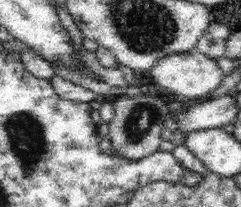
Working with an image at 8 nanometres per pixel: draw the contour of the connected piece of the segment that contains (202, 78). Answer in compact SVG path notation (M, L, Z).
M195 50L164 57L150 69L149 75L155 82L155 86L168 95L181 95L181 97L187 97L197 103L203 102L203 99L209 99L211 93L219 87L223 80L215 58L209 58Z

